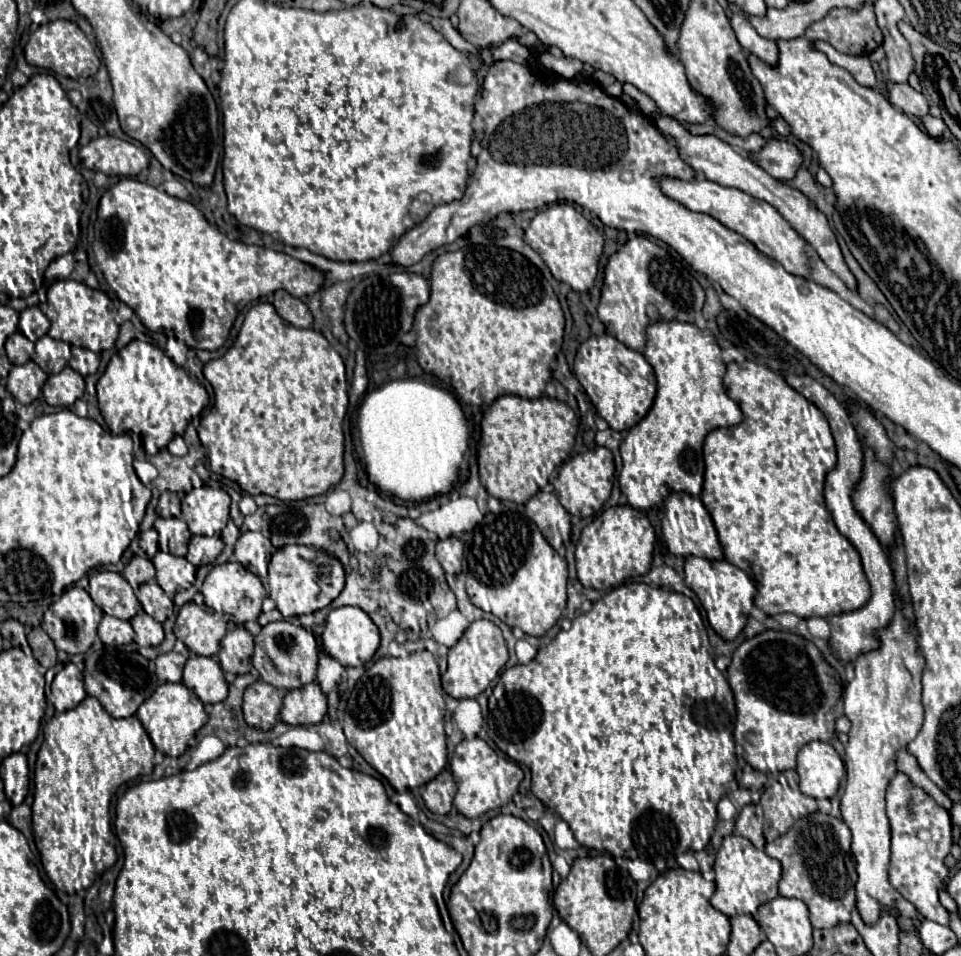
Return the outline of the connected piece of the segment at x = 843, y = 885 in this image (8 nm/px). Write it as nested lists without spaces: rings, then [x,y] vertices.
[[[819,810],[799,818],[787,834],[765,844],[765,852],[783,866],[779,894],[803,900],[809,908],[813,928],[833,928],[839,922],[851,920],[851,910],[857,904],[853,892],[853,878],[857,882],[857,872],[849,844],[851,832],[847,824],[843,824],[841,818],[833,818]]]

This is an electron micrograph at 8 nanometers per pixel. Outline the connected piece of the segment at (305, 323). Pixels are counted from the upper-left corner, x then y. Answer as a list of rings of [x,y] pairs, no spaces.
[[[277,290],[273,294],[273,306],[283,320],[287,320],[297,328],[309,328],[313,324],[313,316],[309,308],[299,298],[293,298],[291,294],[287,294],[285,290]]]

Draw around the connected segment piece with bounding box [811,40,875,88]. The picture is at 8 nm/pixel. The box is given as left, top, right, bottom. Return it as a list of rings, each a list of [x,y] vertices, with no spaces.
[[[811,42],[811,46],[819,52],[823,52],[831,64],[835,66],[841,66],[845,68],[861,86],[867,86],[867,88],[873,88],[875,86],[875,72],[871,68],[871,62],[867,56],[851,56],[851,54],[841,54],[837,52],[831,44],[827,42]]]

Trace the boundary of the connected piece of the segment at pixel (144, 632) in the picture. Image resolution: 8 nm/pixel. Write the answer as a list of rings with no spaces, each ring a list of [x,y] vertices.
[[[143,610],[131,618],[131,626],[135,630],[135,642],[139,646],[157,646],[163,642],[163,626]]]

